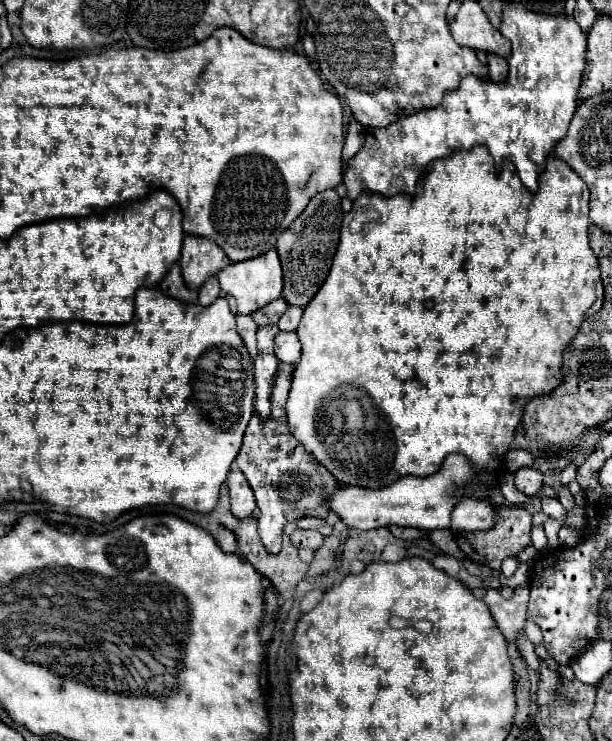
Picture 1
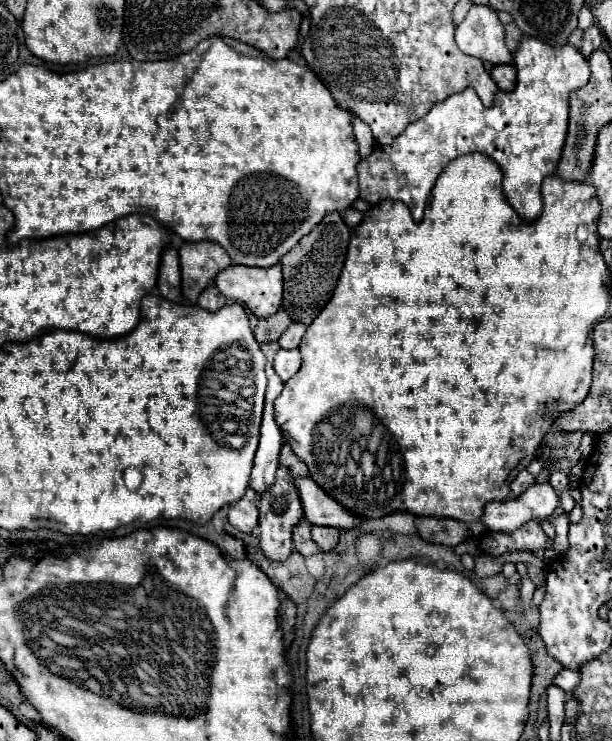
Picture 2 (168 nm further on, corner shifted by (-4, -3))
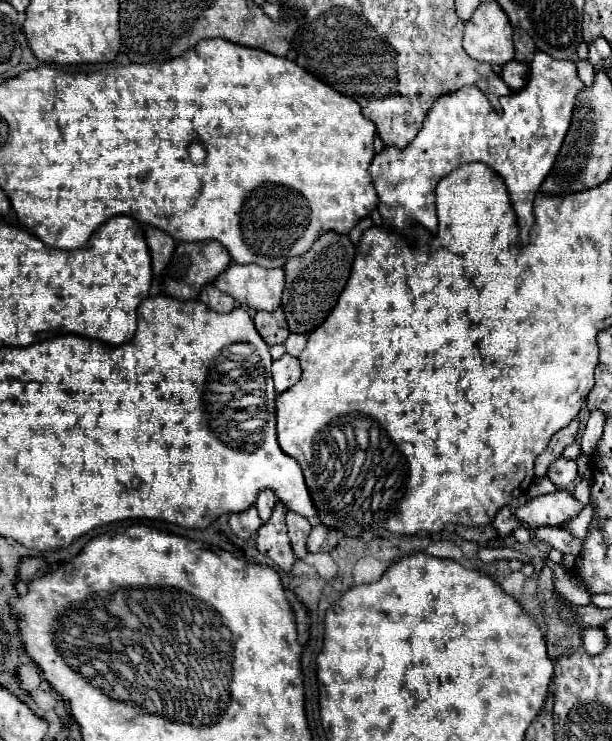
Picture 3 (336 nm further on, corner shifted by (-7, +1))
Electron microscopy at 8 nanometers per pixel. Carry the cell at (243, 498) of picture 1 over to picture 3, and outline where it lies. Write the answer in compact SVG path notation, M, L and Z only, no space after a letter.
M251 506L251 510L245 510L245 512L229 514L229 526L231 526L231 530L233 530L239 538L243 538L243 540L253 538L261 524L263 524L263 522L261 522L255 506Z

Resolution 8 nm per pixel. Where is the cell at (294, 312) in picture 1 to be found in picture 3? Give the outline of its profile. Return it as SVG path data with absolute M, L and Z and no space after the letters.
M289 334L289 338L285 340L285 348L287 348L287 352L291 354L291 356L299 356L301 354L301 350L305 348L305 344L307 344L307 336L305 334Z

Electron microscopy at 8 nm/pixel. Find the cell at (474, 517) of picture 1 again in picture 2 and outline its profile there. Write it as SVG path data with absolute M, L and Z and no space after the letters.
M532 484L522 496L508 502L490 502L484 510L482 522L496 532L514 532L530 520L548 518L558 506L558 494L546 484Z

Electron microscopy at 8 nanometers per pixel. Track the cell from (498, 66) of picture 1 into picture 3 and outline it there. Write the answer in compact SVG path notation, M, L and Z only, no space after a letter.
M517 60L507 62L503 66L501 78L513 92L517 92L517 90L521 90L525 86L525 82L529 78L529 66L525 62L517 62Z

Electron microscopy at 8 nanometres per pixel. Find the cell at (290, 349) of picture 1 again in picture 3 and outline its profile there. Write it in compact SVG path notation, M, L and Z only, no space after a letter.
M283 354L279 360L273 360L271 374L273 374L273 380L275 380L275 390L281 394L301 378L299 360L291 354Z

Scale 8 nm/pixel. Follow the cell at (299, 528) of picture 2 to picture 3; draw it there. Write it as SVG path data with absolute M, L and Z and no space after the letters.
M289 512L287 514L287 528L289 528L289 538L291 538L291 546L297 558L305 558L307 556L307 538L311 532L311 524L305 516Z

